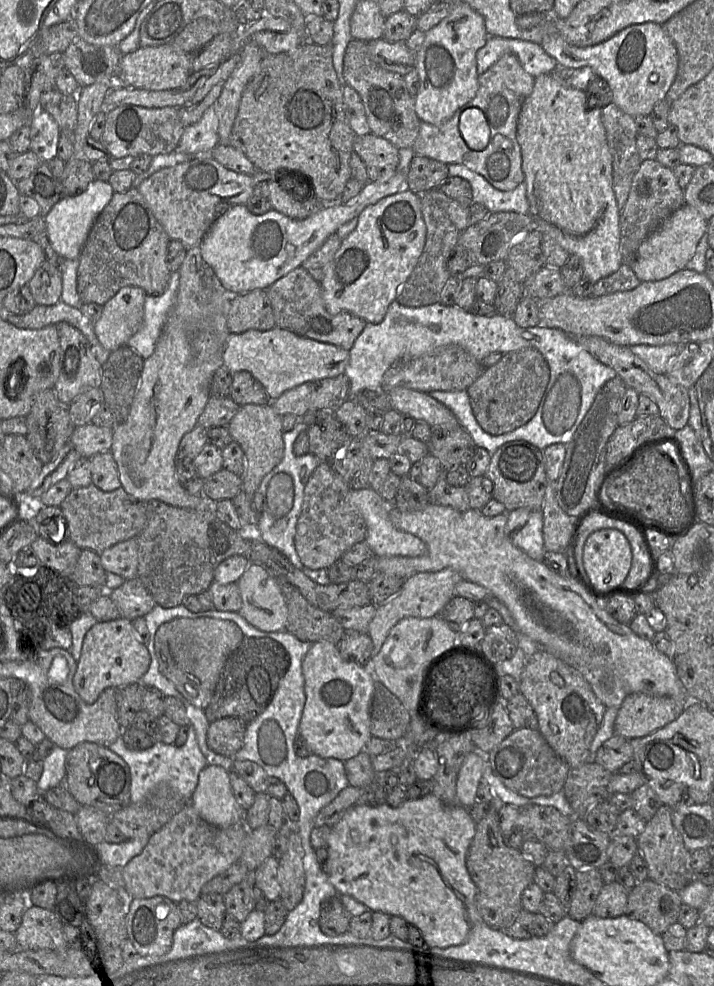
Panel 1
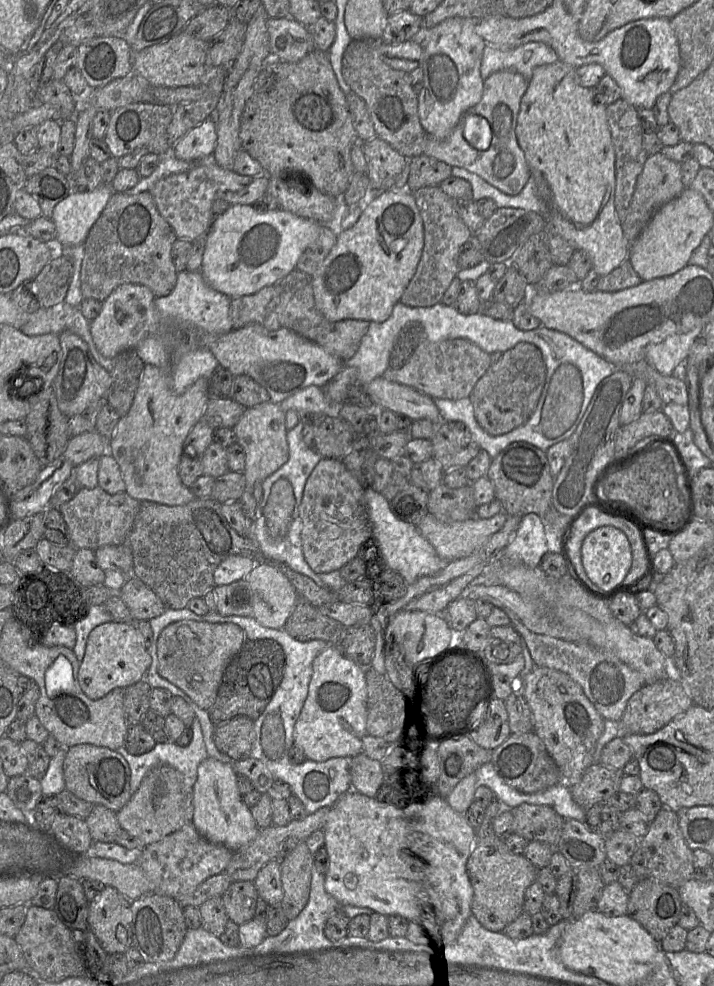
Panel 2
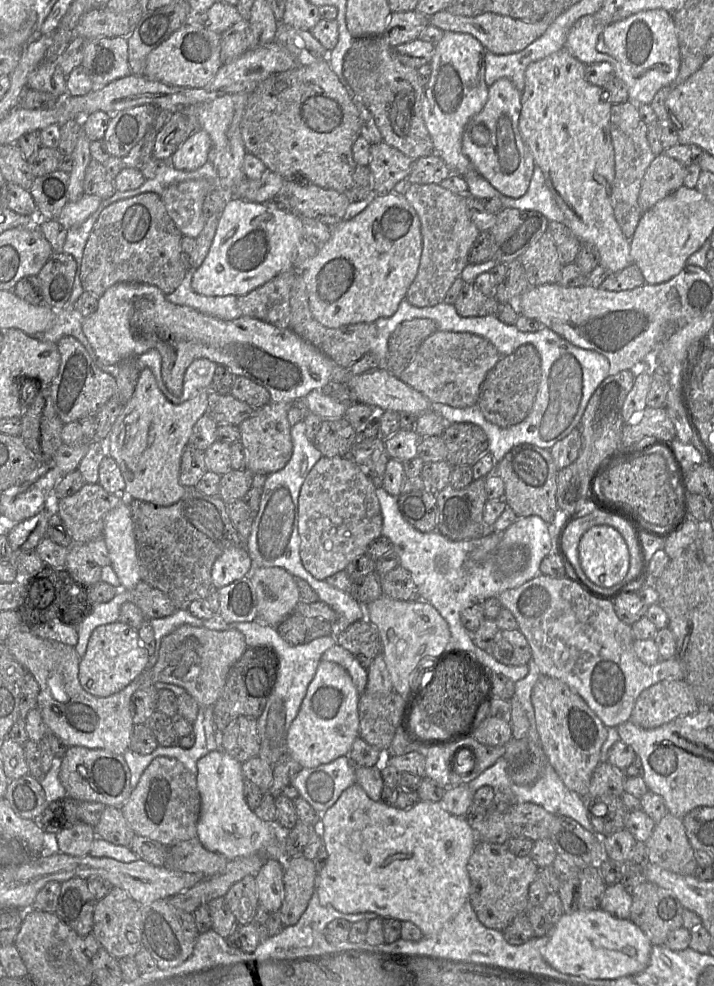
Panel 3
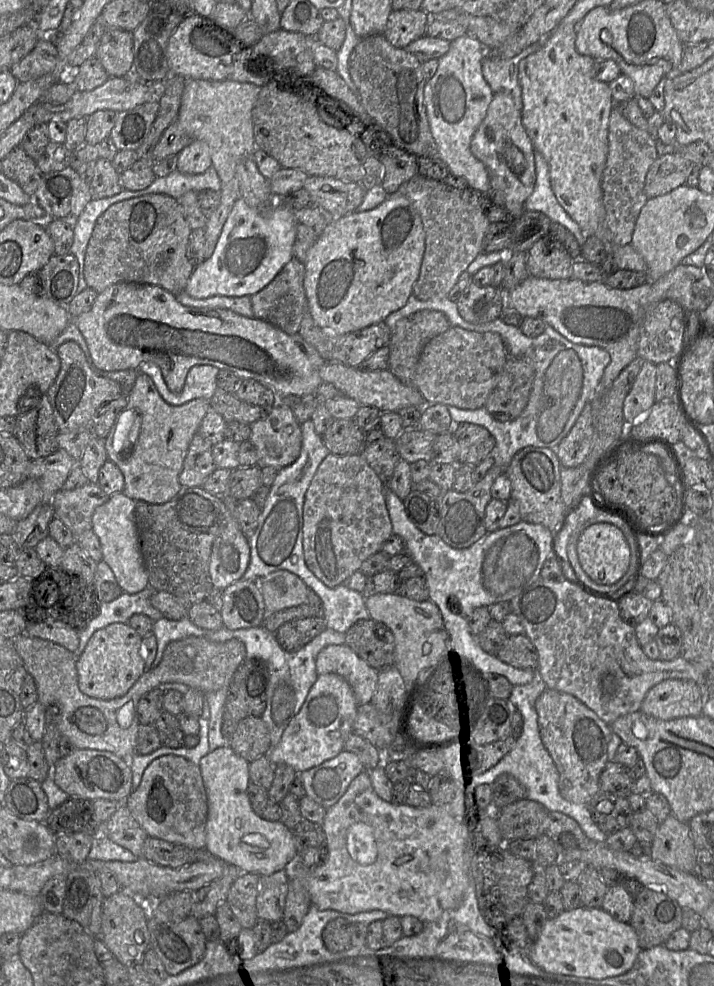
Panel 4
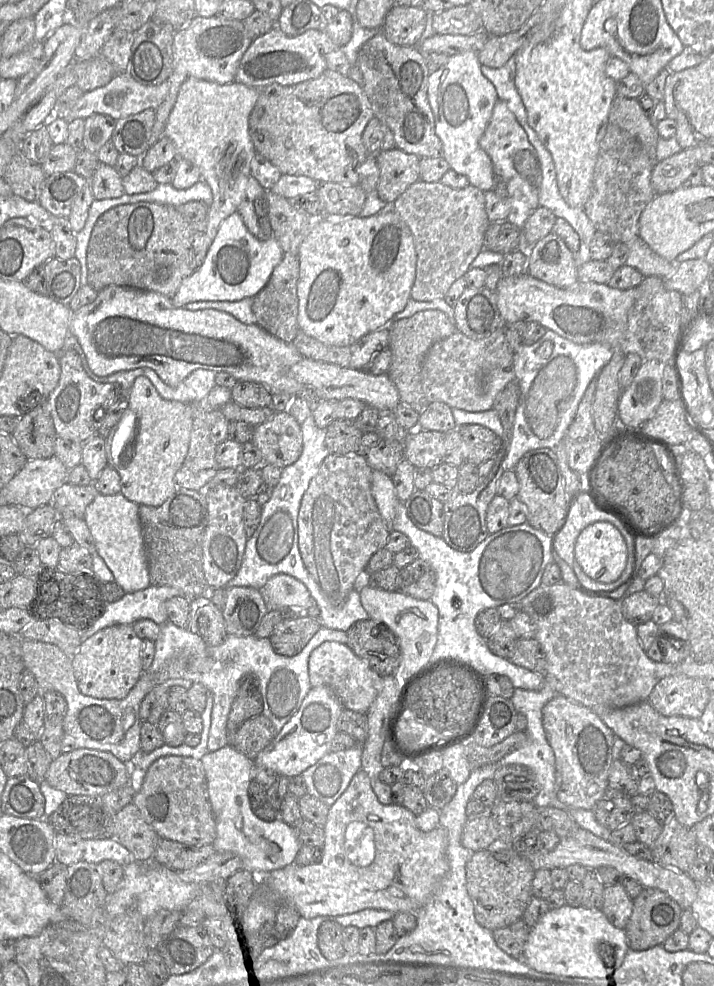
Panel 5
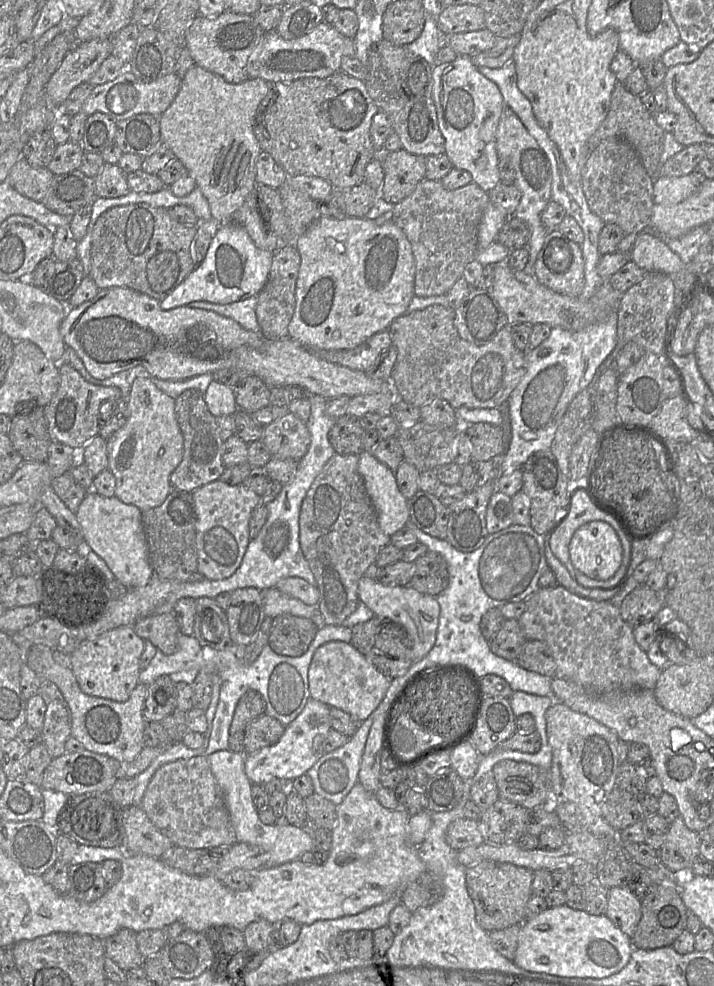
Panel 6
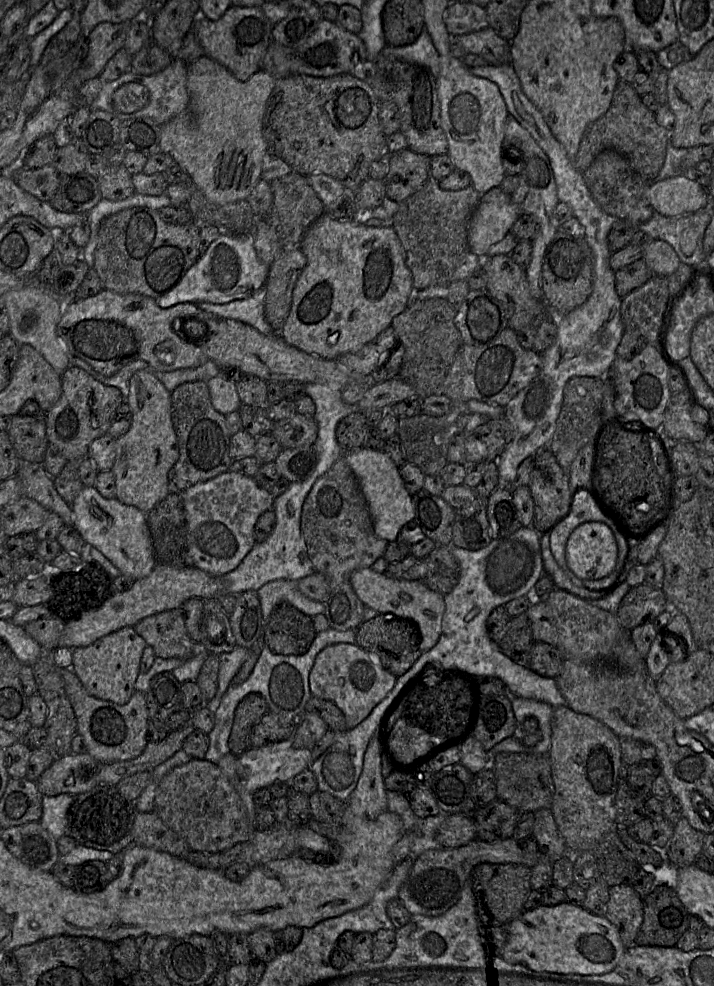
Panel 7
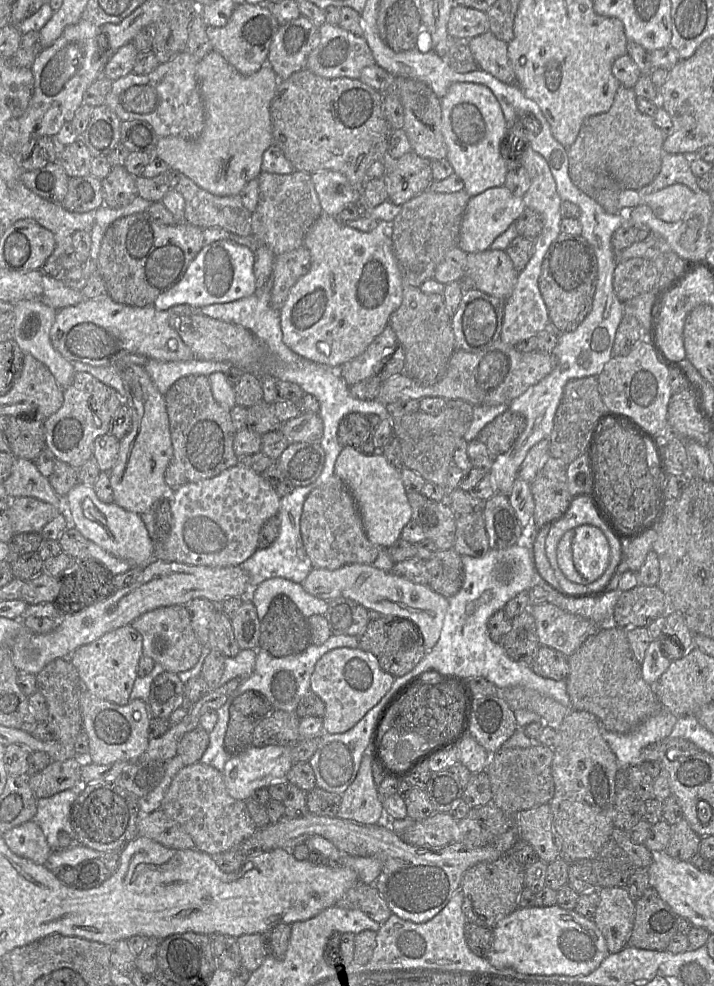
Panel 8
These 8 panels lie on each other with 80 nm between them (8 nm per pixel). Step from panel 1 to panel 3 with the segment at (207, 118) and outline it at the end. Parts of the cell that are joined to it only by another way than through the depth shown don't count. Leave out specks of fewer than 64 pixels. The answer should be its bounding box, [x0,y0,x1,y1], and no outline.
[170,129,212,171]

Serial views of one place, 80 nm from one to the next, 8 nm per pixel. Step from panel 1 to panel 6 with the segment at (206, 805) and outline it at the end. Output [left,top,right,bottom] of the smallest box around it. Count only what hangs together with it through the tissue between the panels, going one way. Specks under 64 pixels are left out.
[207,750,313,867]

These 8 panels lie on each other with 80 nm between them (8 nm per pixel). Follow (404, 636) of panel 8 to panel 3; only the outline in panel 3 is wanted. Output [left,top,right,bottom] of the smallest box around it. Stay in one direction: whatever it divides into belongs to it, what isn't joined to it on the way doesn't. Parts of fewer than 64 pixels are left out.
[332,618,383,669]

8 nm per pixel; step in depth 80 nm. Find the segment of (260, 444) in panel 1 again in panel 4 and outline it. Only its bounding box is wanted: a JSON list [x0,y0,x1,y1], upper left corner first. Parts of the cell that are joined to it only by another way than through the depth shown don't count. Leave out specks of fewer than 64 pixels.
[249,405,302,468]

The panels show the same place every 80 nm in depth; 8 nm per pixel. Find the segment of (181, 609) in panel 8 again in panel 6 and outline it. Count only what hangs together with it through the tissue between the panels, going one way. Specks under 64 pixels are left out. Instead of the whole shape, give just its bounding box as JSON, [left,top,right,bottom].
[133,612,181,654]

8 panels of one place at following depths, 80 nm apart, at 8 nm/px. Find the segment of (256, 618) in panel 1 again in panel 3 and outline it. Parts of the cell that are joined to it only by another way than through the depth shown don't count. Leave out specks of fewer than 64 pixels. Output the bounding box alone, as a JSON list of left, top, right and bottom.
[249,567,301,627]

